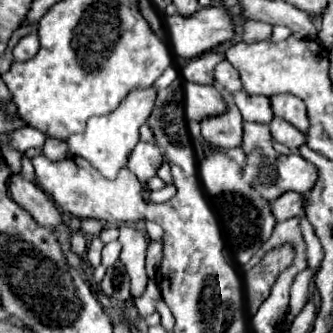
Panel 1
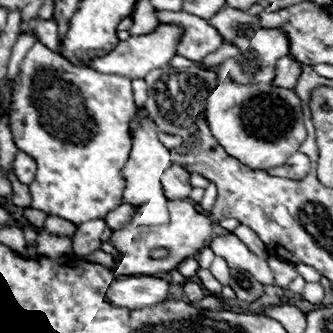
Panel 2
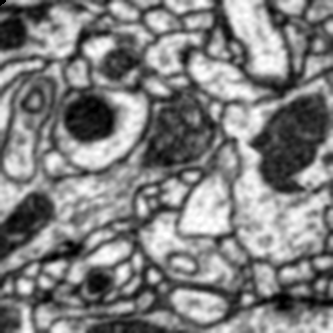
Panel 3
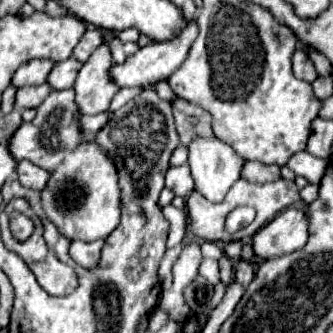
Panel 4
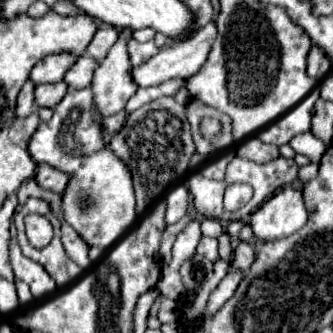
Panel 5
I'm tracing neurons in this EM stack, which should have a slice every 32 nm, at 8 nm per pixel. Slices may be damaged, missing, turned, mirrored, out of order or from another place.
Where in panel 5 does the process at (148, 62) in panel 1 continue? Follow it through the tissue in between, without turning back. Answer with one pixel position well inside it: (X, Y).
(257, 71)

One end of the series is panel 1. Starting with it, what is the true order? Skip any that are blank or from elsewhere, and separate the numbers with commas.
1, 2, 3, 4, 5

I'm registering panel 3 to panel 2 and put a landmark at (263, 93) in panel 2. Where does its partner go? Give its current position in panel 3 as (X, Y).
(96, 93)

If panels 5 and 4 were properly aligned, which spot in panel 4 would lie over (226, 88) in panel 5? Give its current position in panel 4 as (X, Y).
(208, 84)

